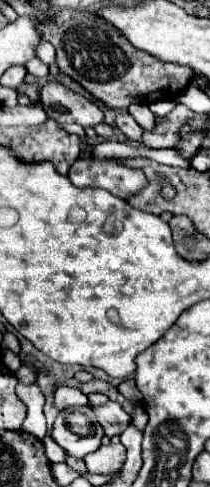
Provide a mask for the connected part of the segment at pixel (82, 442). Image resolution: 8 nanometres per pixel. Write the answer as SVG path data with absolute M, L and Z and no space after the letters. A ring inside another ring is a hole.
M83 405L83 407L69 407L65 411L59 413L59 417L55 419L55 425L53 425L53 431L51 431L51 437L59 443L59 447L63 447L69 455L81 459L85 457L87 453L95 451L99 445L101 445L101 437L103 437L103 427L99 425L97 417L95 417L95 411L93 411L93 405ZM73 411L81 411L83 415L89 417L89 421L93 423L95 427L95 433L93 435L87 435L87 437L81 437L77 433L73 433L67 425L67 415L73 413Z

